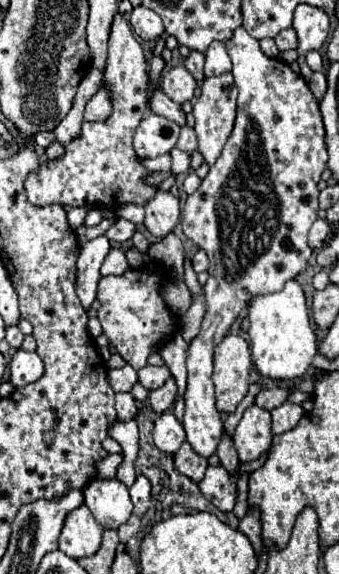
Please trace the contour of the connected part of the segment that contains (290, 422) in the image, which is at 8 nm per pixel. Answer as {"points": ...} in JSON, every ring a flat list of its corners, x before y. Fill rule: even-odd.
{"points":[[290,401,282,403,278,409,272,411,272,433,282,435,286,431,292,431,302,417,304,417,304,409,300,405,294,405]]}

